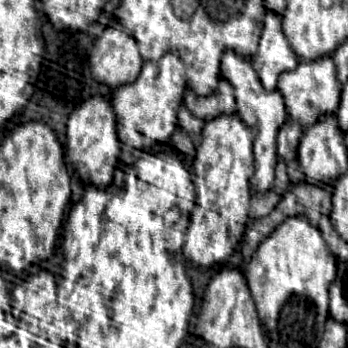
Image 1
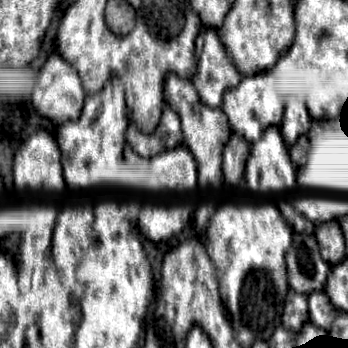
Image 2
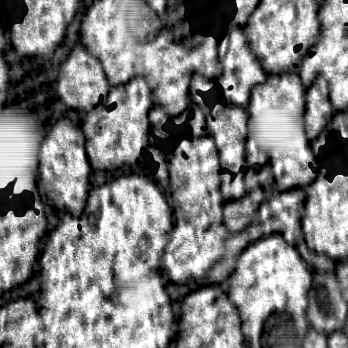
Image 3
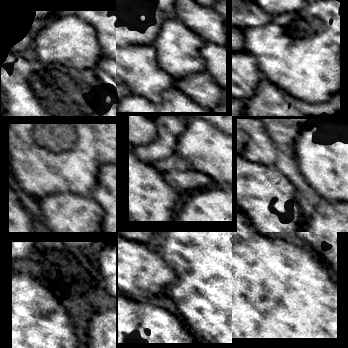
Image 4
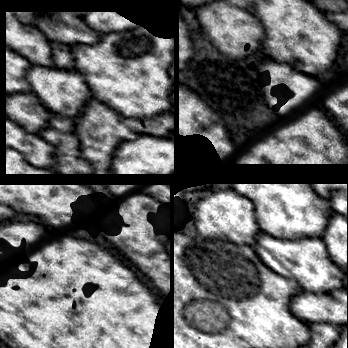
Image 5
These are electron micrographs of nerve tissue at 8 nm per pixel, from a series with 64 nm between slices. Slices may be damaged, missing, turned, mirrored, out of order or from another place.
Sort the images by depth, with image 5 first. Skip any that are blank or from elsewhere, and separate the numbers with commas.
5, 4, 3, 2, 1

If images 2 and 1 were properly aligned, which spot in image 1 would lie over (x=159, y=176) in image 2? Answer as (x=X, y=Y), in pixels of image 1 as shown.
(x=212, y=140)

